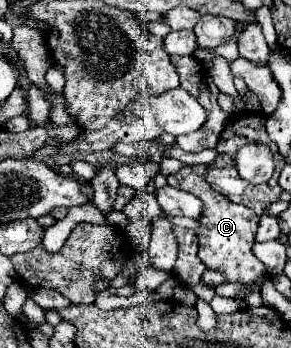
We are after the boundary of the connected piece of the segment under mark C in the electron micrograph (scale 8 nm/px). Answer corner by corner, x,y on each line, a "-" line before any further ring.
217,158
213,164
201,164
201,166
185,166
177,174
167,176
169,186
175,186
179,190
187,190
203,200
203,218
205,230
199,234
199,258
203,264
207,264
211,270
219,270
227,276
229,282
241,282
249,286
251,290
259,290
261,276
265,274
263,262
255,258
253,244
255,244
255,232
259,226
259,216
251,212
251,208
245,208
243,204
233,204
229,198
225,198
221,192
213,190
211,184
207,184
205,176
209,168
223,168
227,162
223,158

